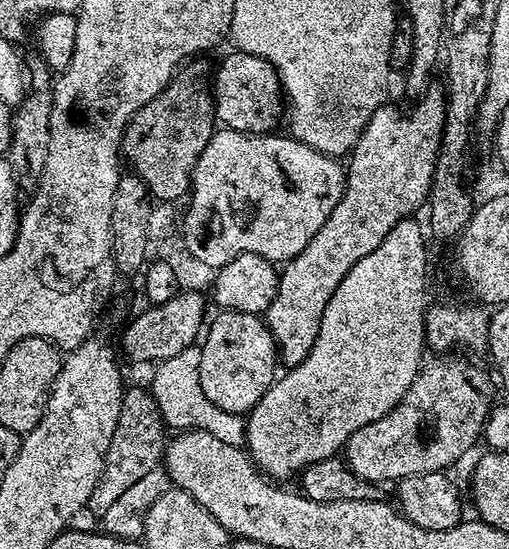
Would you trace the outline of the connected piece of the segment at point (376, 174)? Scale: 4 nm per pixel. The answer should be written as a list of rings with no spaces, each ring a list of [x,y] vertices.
[[[431,88],[411,105],[412,111],[409,114],[403,114],[396,106],[385,104],[376,109],[374,116],[370,116],[366,128],[356,141],[356,147],[347,159],[349,162],[346,162],[342,200],[334,204],[330,220],[326,220],[326,224],[322,224],[322,228],[314,232],[314,240],[310,240],[310,244],[306,244],[306,248],[302,248],[298,256],[283,263],[279,271],[274,304],[270,304],[266,321],[278,347],[279,361],[285,367],[302,364],[302,360],[306,360],[306,356],[314,348],[314,340],[318,340],[318,328],[322,324],[322,312],[326,312],[326,304],[330,304],[330,298],[334,296],[338,284],[342,284],[346,272],[350,272],[350,268],[354,268],[354,264],[358,264],[362,256],[370,256],[370,252],[374,252],[374,248],[378,248],[378,244],[386,240],[394,224],[398,224],[403,218],[413,217],[417,213],[415,210],[427,203],[432,192],[436,161],[440,155],[445,105],[445,91]]]

